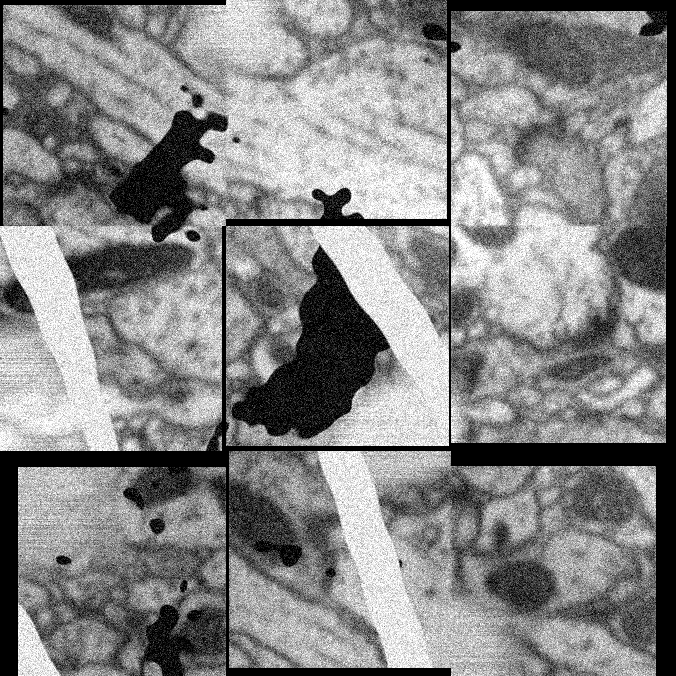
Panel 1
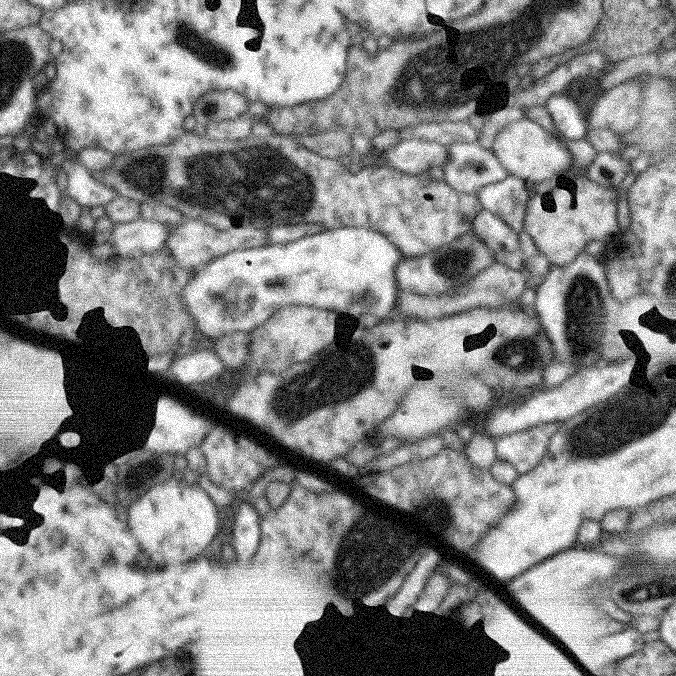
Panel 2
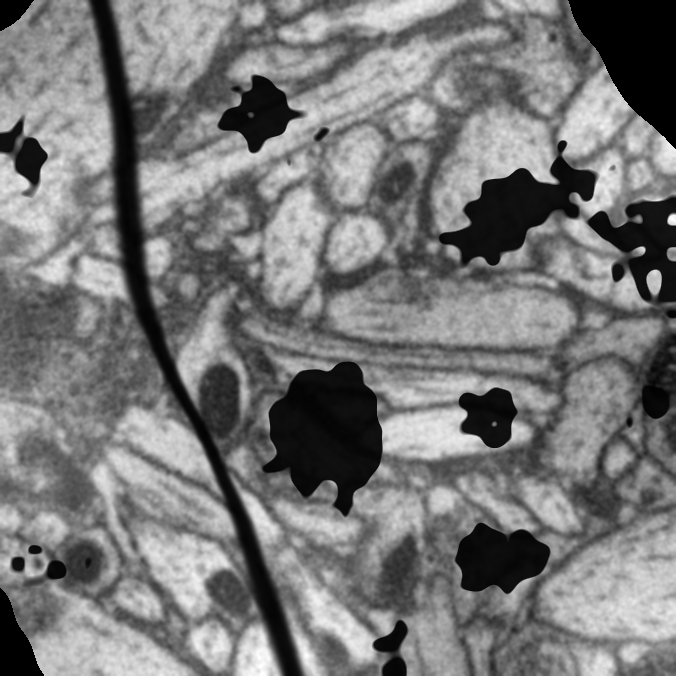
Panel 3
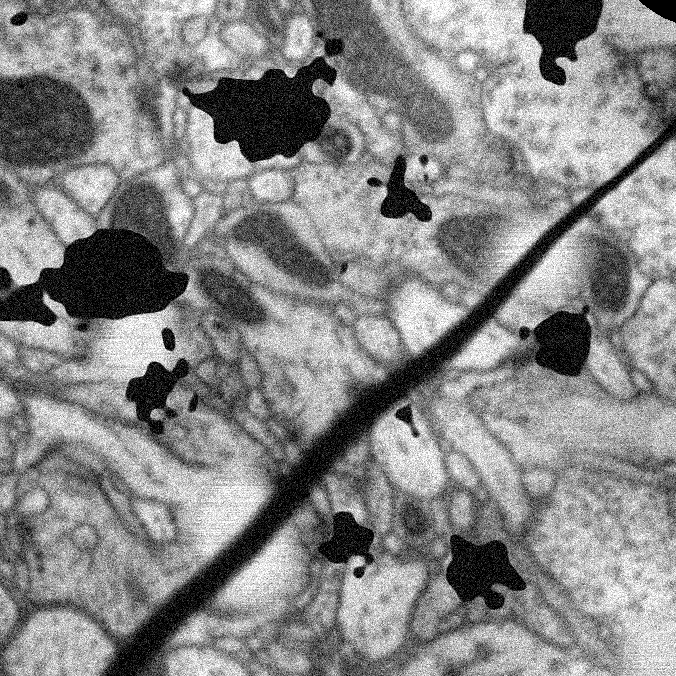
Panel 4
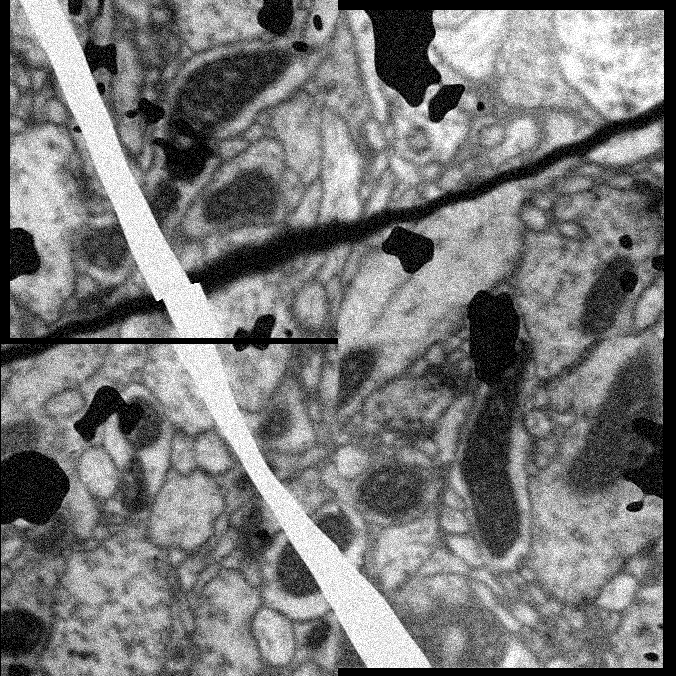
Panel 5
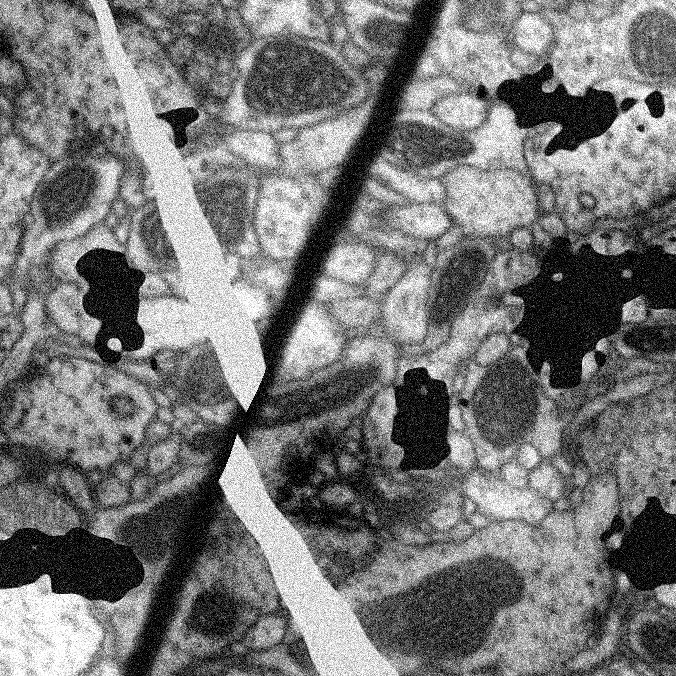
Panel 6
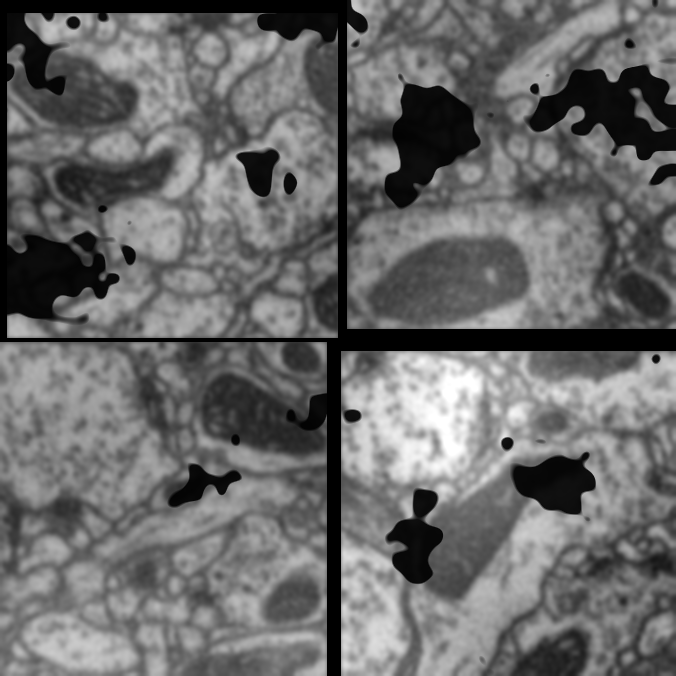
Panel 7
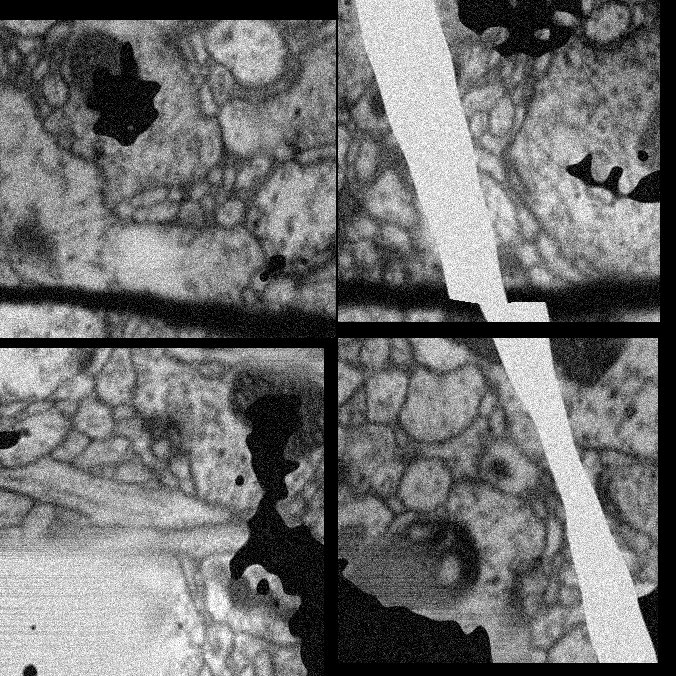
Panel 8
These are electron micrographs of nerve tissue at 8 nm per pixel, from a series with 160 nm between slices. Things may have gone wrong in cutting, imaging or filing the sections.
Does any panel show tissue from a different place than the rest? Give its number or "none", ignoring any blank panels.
3

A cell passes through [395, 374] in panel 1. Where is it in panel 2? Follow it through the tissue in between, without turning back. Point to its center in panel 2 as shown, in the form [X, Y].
[415, 157]

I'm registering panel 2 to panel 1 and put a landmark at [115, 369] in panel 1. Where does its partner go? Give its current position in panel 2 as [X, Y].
[336, 395]

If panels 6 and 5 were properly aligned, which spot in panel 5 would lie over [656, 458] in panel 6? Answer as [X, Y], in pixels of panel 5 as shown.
[448, 635]

